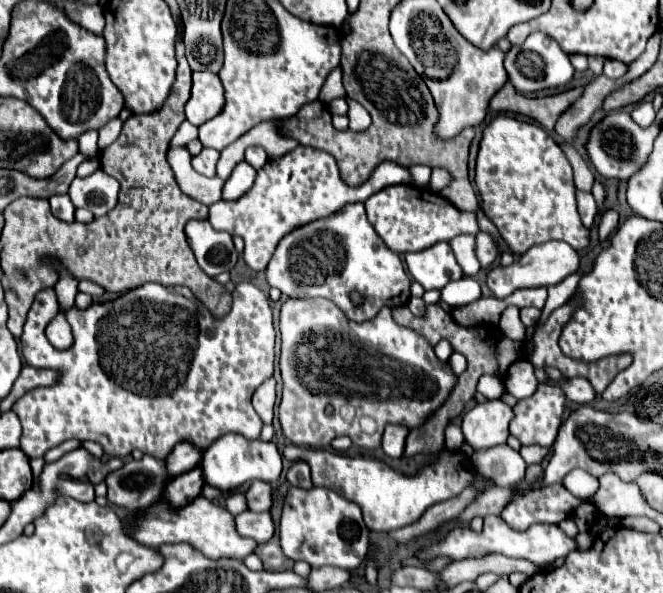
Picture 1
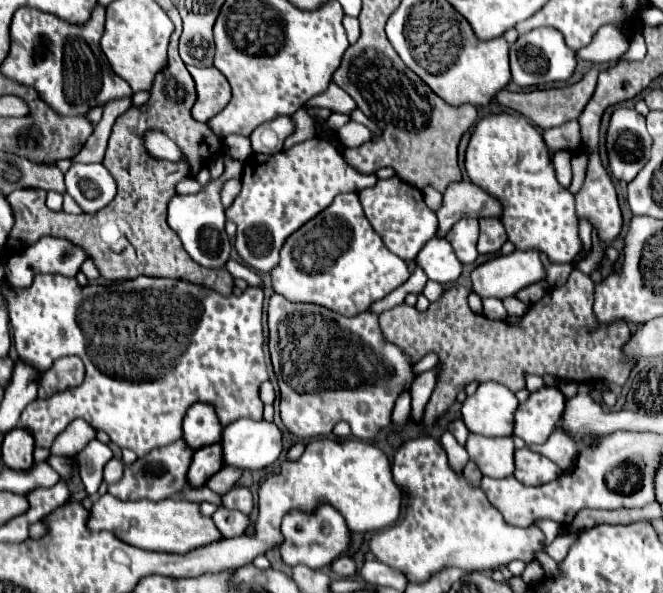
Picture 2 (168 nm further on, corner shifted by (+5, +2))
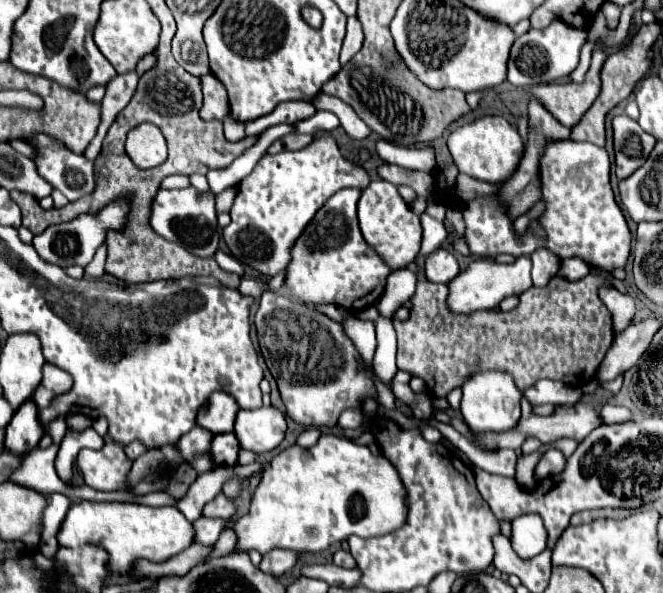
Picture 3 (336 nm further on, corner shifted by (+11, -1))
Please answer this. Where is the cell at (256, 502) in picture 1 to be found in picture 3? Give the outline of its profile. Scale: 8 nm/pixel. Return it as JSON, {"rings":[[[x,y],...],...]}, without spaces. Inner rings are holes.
{"rings":[[[218,493],[206,507],[204,507],[206,517],[220,517],[220,519],[234,519],[236,517],[236,503],[228,499],[224,493]]]}

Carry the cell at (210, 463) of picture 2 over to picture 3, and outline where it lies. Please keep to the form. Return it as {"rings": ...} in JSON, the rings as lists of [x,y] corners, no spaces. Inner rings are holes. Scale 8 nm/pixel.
{"rings":[[[228,433],[228,435],[216,435],[212,439],[212,447],[210,447],[210,459],[216,463],[216,465],[226,465],[226,467],[232,467],[236,465],[236,459],[238,459],[238,439],[234,433]]]}

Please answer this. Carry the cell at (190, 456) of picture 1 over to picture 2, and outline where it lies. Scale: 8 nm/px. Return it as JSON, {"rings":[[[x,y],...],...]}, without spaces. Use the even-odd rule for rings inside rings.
{"rings":[[[196,402],[186,418],[184,418],[184,440],[190,444],[190,448],[198,450],[202,446],[210,446],[214,442],[222,440],[224,426],[220,424],[216,416],[216,408],[206,402]]]}

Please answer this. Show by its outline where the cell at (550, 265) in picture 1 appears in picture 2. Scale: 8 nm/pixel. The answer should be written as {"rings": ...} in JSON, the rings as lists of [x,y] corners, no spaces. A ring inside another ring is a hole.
{"rings":[[[514,250],[508,256],[496,256],[470,274],[472,290],[480,298],[508,298],[516,296],[522,288],[536,284],[544,278],[544,268],[536,250]]]}

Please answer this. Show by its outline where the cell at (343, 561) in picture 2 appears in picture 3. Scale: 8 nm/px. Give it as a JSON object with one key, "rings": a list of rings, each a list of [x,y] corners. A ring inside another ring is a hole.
{"rings":[[[342,549],[334,553],[334,563],[338,567],[344,567],[344,569],[356,569],[356,561],[352,559],[352,555],[348,551],[342,551]]]}

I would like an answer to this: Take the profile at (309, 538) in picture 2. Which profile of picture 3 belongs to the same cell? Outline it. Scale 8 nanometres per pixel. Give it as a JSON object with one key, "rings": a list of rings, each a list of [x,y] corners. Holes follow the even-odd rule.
{"rings":[[[268,551],[264,557],[262,557],[262,563],[260,563],[260,569],[264,573],[270,573],[274,577],[290,571],[296,563],[298,563],[300,555],[296,555],[296,551]]]}

